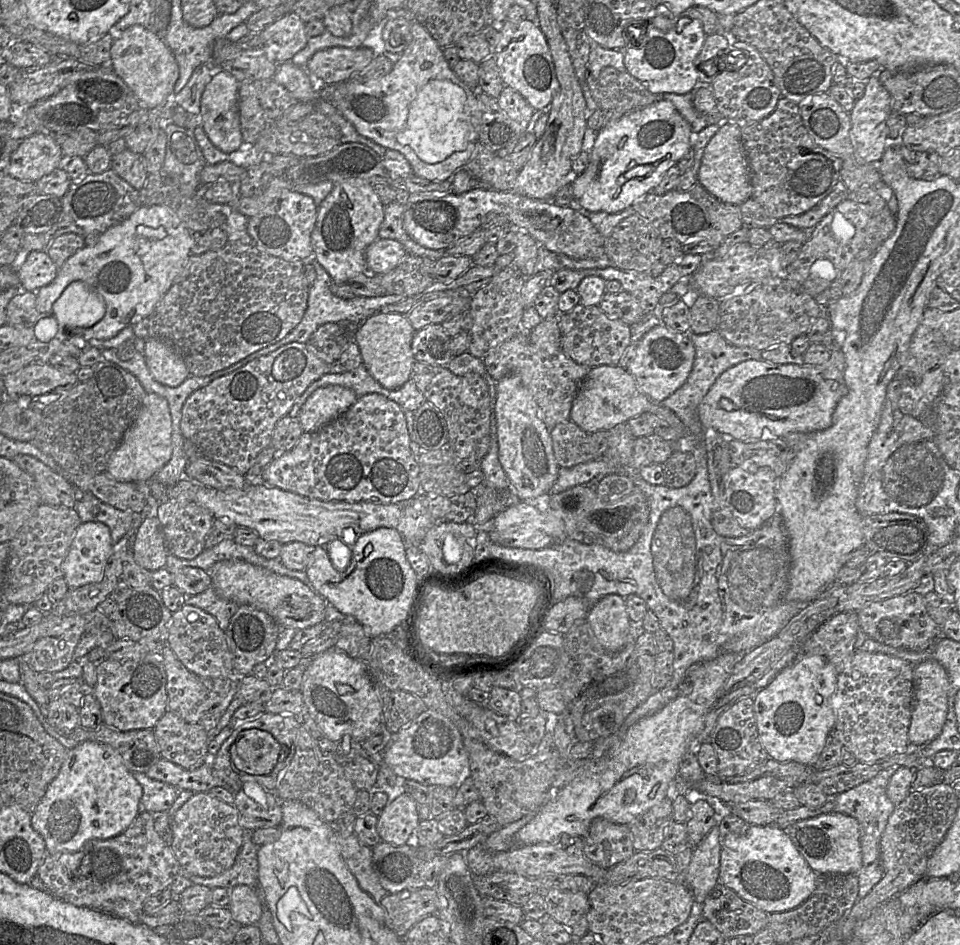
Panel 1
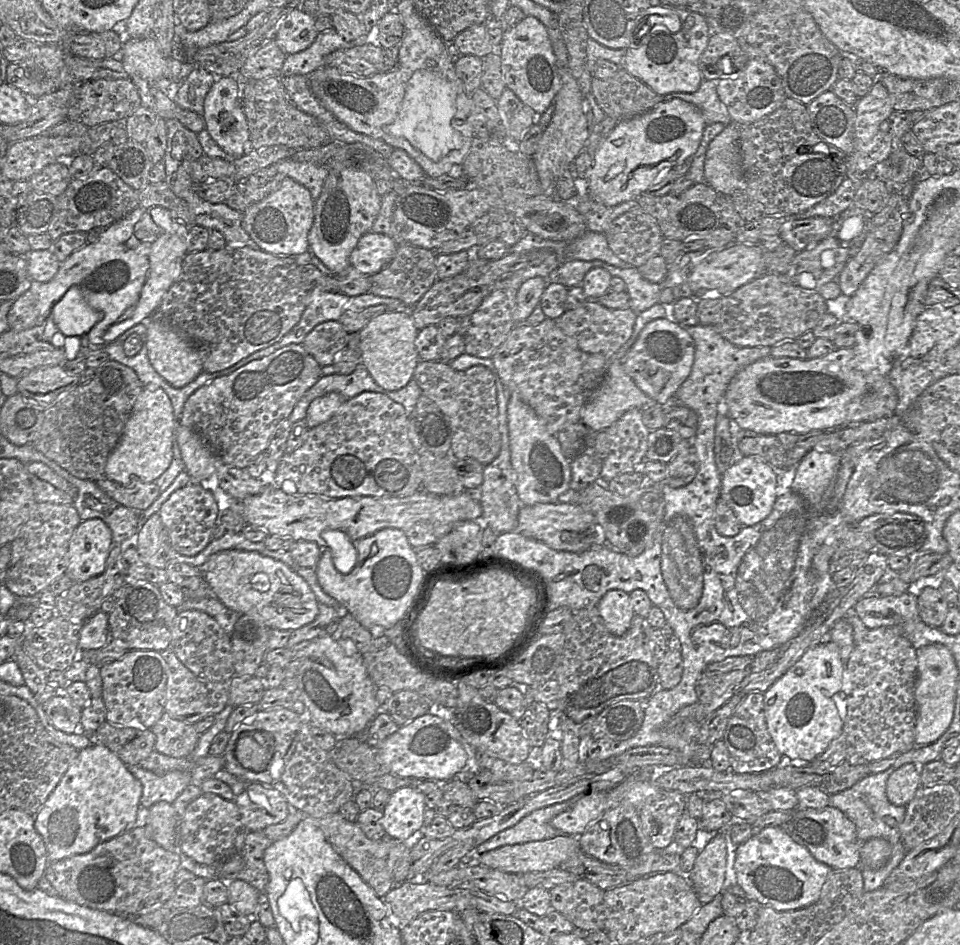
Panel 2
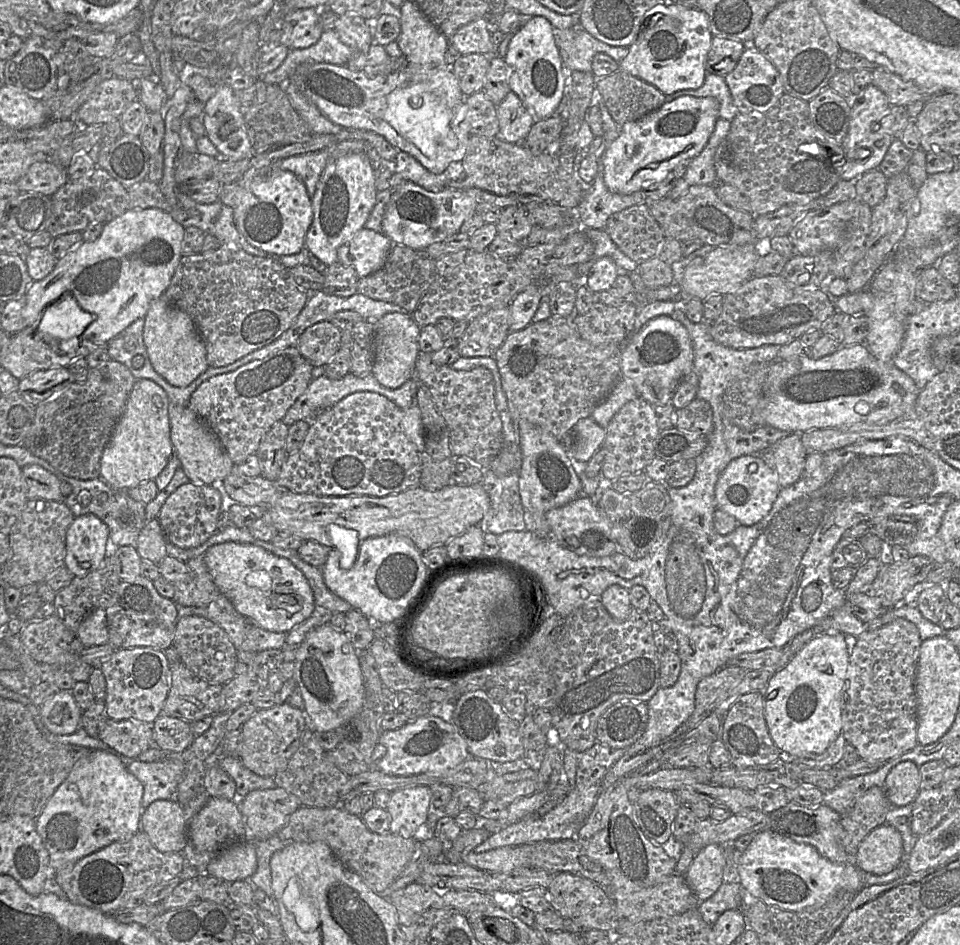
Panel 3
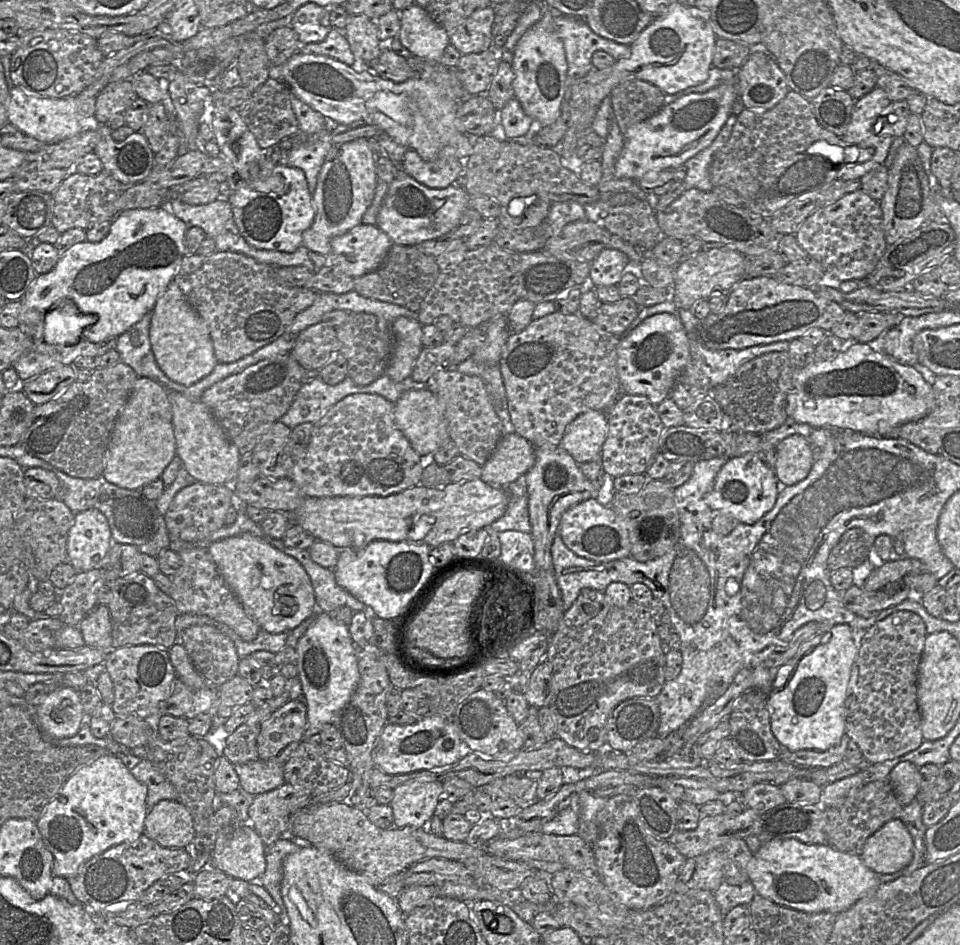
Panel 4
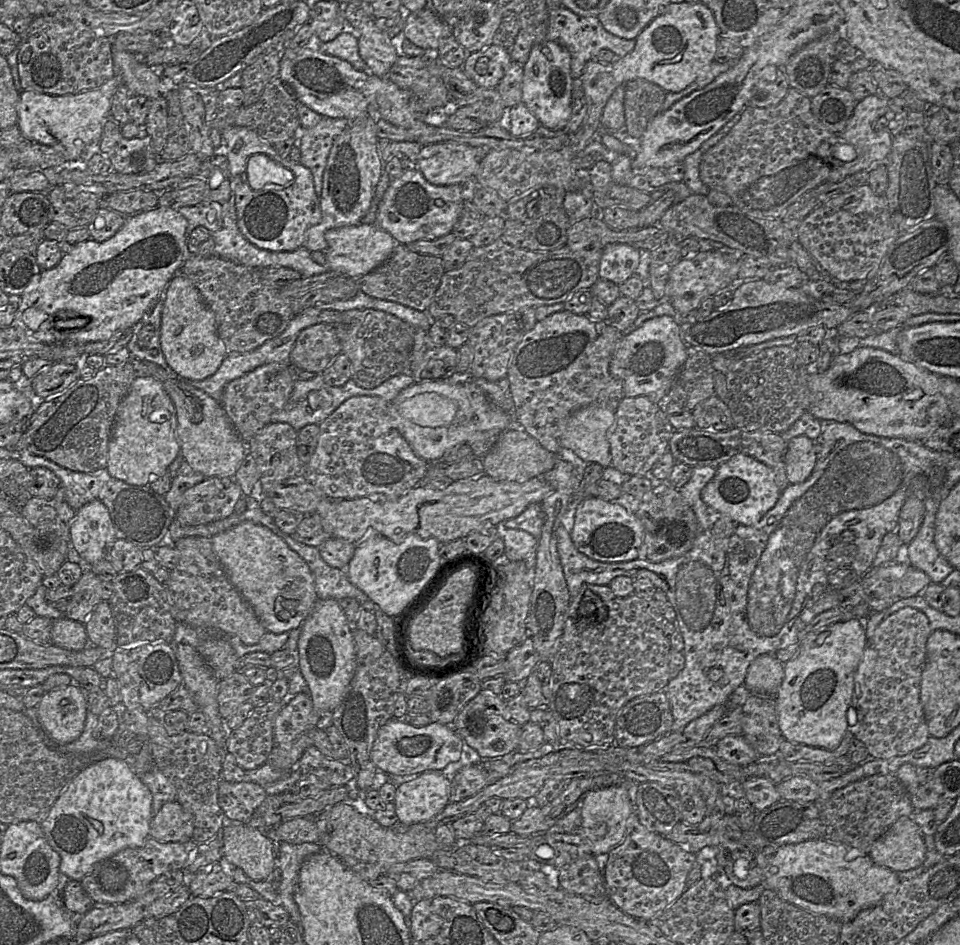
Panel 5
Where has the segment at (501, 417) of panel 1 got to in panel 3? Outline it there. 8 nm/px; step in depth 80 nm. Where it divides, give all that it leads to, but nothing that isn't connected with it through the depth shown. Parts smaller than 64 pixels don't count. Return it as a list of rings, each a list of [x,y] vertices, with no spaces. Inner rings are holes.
[[[527,420],[516,422],[522,464],[518,472],[519,493],[527,529],[540,538],[550,537],[546,513],[574,500],[581,494],[581,481],[574,470],[573,458],[562,443]]]

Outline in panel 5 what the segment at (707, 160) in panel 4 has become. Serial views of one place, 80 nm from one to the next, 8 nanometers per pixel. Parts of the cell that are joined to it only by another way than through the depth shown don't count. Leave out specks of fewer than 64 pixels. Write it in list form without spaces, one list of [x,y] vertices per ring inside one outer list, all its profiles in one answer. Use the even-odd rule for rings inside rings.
[[[736,114],[730,121],[728,121],[717,133],[707,139],[701,146],[693,153],[687,155],[683,161],[684,178],[683,182],[694,194],[701,194],[707,196],[710,189],[701,181],[699,166],[702,156],[712,146],[716,145],[740,120],[741,114]]]

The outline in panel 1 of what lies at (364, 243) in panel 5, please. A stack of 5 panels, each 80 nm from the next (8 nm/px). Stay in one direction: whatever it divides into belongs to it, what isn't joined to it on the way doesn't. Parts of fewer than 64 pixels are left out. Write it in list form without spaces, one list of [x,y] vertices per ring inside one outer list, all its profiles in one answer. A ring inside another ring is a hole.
[[[378,238],[366,250],[366,263],[370,274],[385,274],[407,255],[403,245],[395,239]]]

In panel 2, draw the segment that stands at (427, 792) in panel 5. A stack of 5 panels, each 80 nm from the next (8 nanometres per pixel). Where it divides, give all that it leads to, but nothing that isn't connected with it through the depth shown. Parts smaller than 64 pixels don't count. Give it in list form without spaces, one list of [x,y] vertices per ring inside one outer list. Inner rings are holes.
[[[404,786],[391,792],[383,811],[386,835],[405,842],[422,828],[425,810],[425,796],[416,788]]]

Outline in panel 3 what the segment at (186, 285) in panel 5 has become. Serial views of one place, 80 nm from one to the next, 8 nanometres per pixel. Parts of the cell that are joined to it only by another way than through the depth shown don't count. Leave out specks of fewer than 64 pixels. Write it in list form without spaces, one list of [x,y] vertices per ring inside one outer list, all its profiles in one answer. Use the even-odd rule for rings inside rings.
[[[164,296],[154,300],[146,314],[143,341],[153,369],[170,385],[187,387],[209,368],[205,343],[194,321]]]

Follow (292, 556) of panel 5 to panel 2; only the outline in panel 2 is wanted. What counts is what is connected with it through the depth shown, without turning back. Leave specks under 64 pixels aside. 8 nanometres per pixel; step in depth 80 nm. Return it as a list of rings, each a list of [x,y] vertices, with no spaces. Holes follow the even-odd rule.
[[[222,550],[199,567],[203,577],[224,605],[249,614],[270,629],[294,631],[315,620],[319,602],[308,583],[283,562],[253,551]]]

